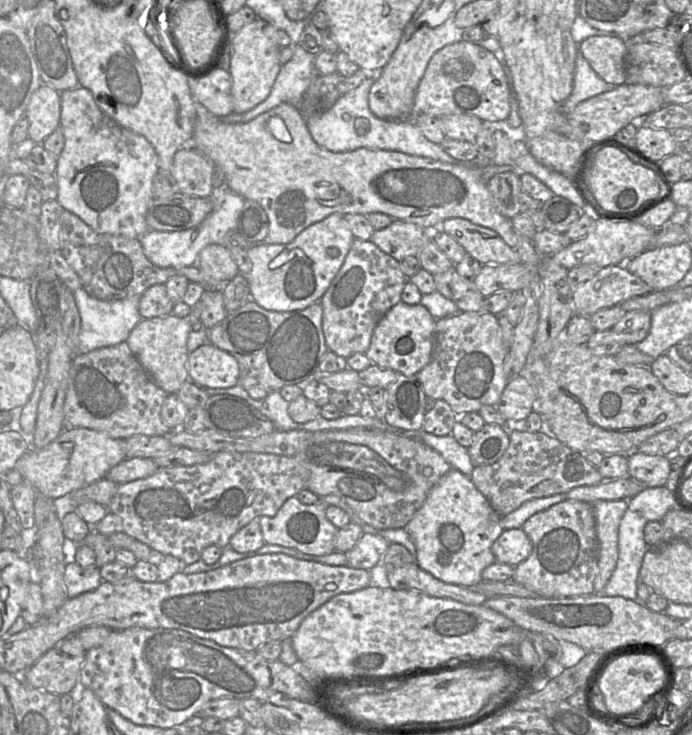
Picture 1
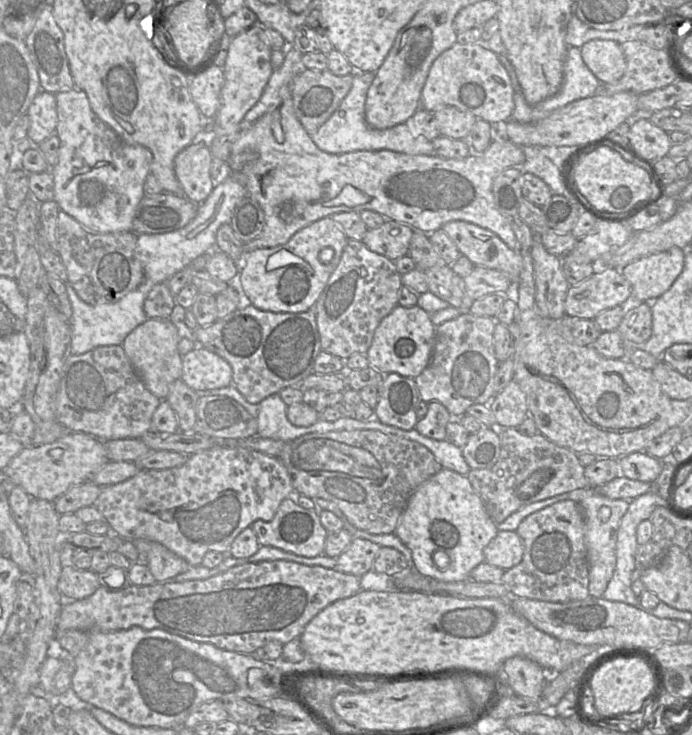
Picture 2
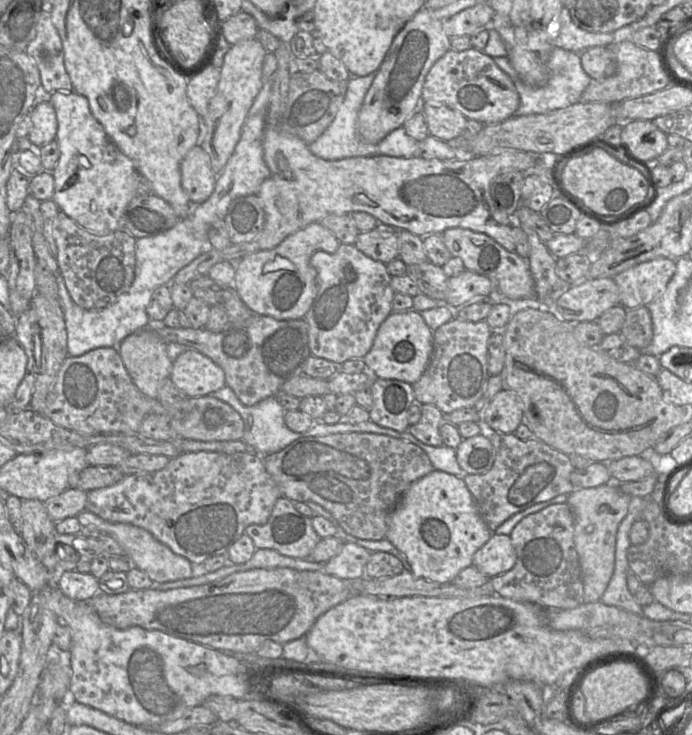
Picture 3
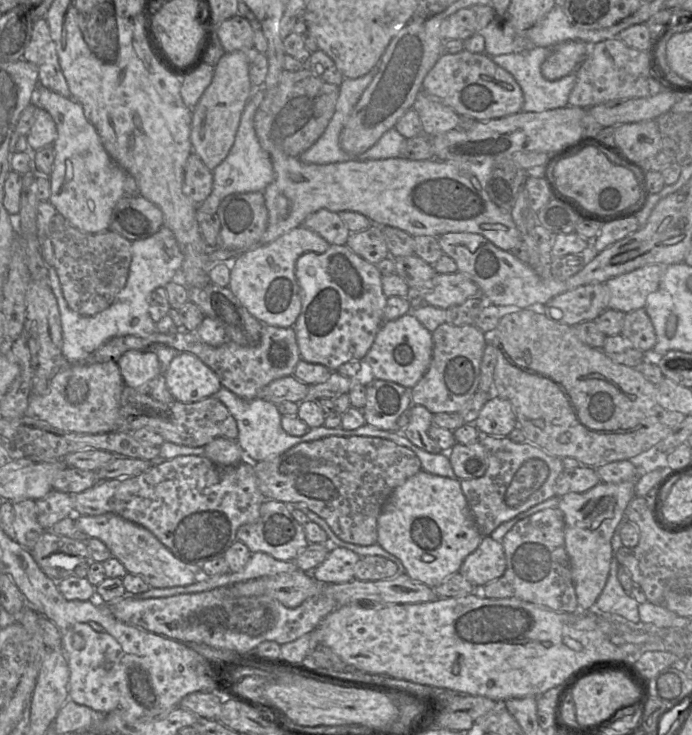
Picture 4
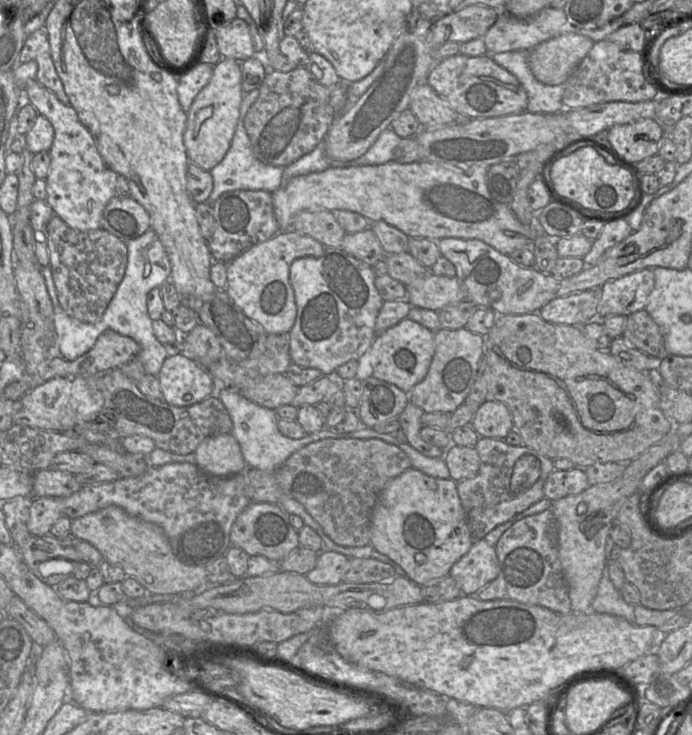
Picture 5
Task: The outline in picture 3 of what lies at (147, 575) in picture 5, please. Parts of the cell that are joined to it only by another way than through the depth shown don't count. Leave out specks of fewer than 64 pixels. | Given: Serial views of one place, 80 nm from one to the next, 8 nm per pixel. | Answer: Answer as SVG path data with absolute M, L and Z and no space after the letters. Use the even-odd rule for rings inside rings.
M83 510L76 517L82 527L94 526L99 531L115 539L126 552L132 566L145 572L153 582L164 583L193 576L191 562L174 553L147 530L132 524L106 521L88 510Z

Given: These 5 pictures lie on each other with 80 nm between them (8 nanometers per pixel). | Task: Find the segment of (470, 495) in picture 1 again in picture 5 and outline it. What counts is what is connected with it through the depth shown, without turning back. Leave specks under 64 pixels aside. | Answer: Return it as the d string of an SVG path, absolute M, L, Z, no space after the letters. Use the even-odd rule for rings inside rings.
M412 467L395 477L373 509L370 544L400 565L406 577L421 587L449 575L451 567L473 544L457 482L428 476Z

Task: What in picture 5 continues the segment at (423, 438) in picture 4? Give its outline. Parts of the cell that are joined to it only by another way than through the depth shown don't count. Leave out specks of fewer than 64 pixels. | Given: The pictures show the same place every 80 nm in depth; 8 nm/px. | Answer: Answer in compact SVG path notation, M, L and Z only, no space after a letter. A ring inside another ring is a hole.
M409 402L404 411L399 415L401 429L406 436L407 443L424 456L435 458L443 458L446 450L440 449L434 445L425 442L420 435L422 429L422 416L424 411Z

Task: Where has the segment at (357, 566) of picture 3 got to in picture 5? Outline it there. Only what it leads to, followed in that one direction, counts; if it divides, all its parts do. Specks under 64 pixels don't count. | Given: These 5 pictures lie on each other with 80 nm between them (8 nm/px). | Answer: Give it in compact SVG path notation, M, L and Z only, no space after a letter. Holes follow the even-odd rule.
M323 550L318 554L315 567L305 576L318 585L337 585L343 582L344 568L350 558L329 550Z

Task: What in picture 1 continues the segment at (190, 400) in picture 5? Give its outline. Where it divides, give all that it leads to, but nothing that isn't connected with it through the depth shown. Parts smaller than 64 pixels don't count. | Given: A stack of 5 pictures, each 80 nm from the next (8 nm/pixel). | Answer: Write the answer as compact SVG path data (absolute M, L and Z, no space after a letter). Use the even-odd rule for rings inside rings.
M205 343L189 353L189 380L200 387L227 388L239 383L238 362L230 353Z

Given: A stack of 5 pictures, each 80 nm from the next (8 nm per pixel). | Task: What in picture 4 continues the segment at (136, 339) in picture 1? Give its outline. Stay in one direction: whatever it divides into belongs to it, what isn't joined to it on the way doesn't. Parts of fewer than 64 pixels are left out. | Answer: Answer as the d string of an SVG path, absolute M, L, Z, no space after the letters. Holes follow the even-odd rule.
M128 350L118 360L120 373L127 386L149 394L149 383L161 374L155 352Z

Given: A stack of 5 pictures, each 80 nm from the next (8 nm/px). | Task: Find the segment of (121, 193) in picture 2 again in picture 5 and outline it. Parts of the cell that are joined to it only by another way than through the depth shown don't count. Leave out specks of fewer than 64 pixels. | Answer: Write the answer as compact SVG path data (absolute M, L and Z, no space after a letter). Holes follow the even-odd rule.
M36 79L24 83L23 95L25 101L28 101L38 114L44 116L54 129L54 140L49 149L51 163L46 178L46 203L56 216L73 229L99 229L102 213L109 200L115 196L116 182L120 175L104 163L92 135L79 121L76 111L70 105L60 102Z

